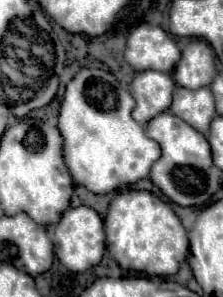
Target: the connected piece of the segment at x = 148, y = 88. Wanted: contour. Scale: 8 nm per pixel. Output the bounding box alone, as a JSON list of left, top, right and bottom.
[129,71,175,125]

